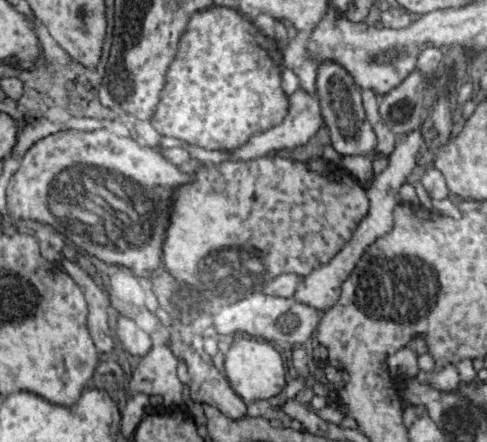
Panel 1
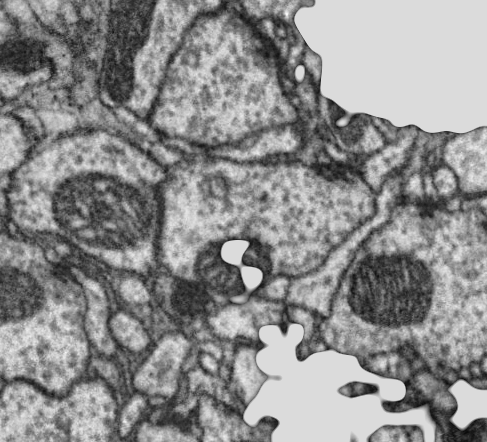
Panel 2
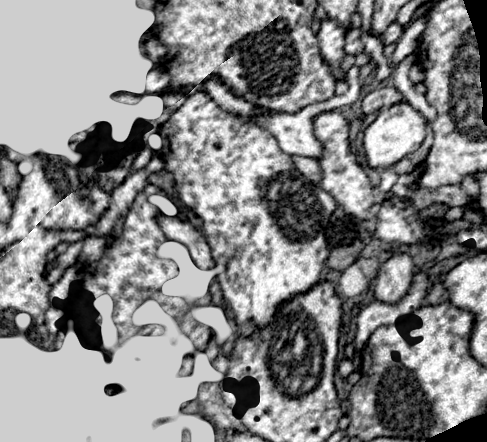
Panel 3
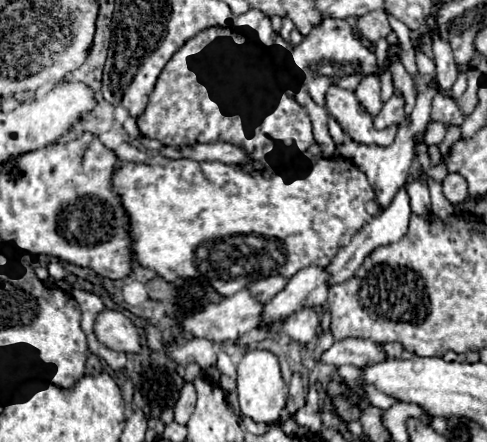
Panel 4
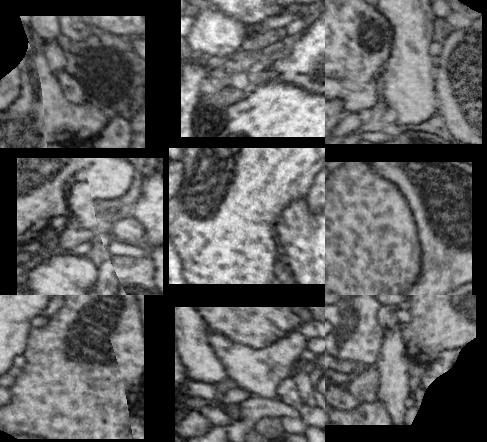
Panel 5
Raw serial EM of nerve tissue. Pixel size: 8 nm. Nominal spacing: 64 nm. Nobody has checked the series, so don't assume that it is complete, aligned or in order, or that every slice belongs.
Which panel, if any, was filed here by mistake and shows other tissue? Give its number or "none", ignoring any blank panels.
none

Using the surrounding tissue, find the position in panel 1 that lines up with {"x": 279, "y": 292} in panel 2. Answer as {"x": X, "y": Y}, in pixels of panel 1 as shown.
{"x": 281, "y": 293}

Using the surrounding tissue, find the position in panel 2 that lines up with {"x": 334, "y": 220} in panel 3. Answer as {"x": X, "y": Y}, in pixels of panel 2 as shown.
{"x": 204, "y": 296}

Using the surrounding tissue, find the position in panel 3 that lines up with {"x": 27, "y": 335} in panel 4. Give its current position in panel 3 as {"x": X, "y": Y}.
{"x": 422, "y": 370}

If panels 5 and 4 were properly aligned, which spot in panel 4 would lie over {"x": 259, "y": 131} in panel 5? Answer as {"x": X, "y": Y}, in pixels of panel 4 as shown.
{"x": 181, "y": 241}

